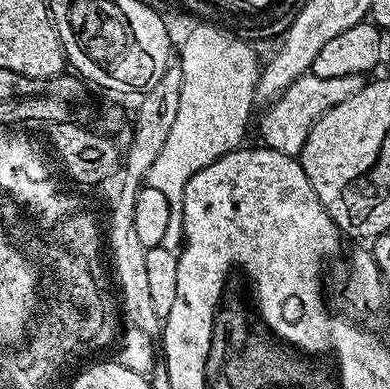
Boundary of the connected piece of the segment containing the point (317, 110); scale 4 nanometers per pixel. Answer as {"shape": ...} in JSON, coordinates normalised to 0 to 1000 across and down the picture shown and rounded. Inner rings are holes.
{"shape":[[[805,185],[782,188],[728,244],[690,262],[682,293],[672,301],[662,332],[672,339],[669,370],[685,383],[705,383],[741,404],[764,404],[779,368],[800,337],[800,326],[828,301],[841,283],[882,265],[913,234],[923,234],[933,216],[931,190],[872,193],[869,198],[813,198]]]}

